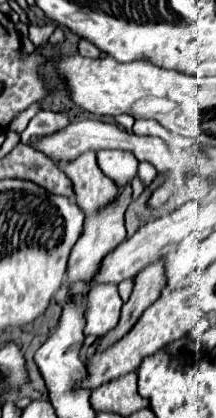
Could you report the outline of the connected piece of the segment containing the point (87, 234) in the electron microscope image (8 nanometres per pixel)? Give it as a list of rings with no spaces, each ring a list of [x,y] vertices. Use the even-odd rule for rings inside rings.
[[[131,186],[121,190],[121,200],[115,200],[115,204],[109,204],[107,208],[103,208],[103,212],[95,214],[95,216],[87,216],[85,218],[85,230],[81,234],[81,238],[77,240],[71,256],[69,256],[69,274],[67,274],[67,288],[71,288],[77,282],[93,282],[97,278],[97,272],[101,268],[103,258],[113,252],[123,240],[125,240],[125,224],[123,224],[123,214],[125,208],[131,202]]]

